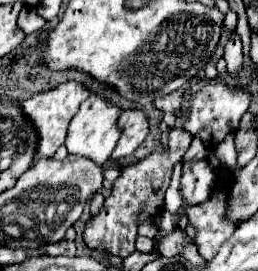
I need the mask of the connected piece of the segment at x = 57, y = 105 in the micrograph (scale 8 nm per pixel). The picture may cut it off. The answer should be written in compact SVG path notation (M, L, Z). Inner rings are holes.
M70 80L70 82L58 84L58 86L50 88L50 90L38 92L38 94L34 94L32 98L24 100L24 106L22 106L22 108L24 108L24 114L30 116L30 120L34 122L34 126L36 126L36 130L38 130L38 134L40 134L36 158L54 156L56 148L64 144L64 138L66 138L66 134L68 134L68 124L70 124L70 120L76 116L78 106L80 106L88 96L90 96L90 90L88 90L84 84ZM44 134L46 134L48 138L44 138Z

